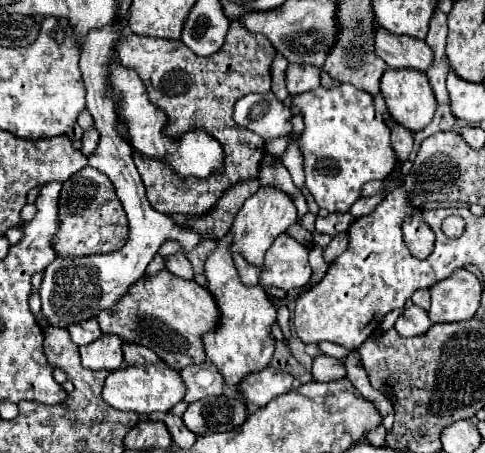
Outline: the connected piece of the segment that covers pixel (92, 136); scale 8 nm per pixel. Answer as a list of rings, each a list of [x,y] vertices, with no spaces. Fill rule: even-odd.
[[[92,129],[89,132],[85,132],[84,136],[82,137],[82,148],[81,152],[88,156],[90,155],[96,148],[97,143],[99,140],[99,133],[96,129]]]

